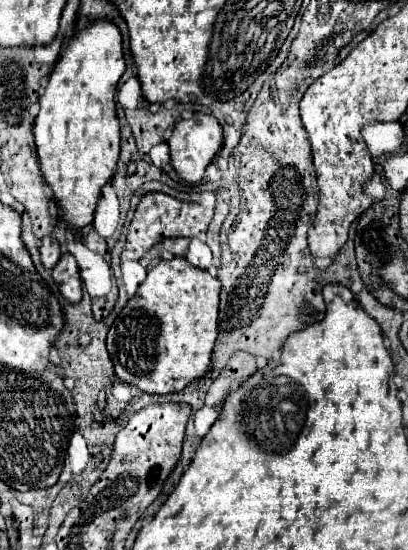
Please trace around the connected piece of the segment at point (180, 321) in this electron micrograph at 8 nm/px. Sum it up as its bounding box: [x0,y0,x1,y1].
[106,257,220,393]

